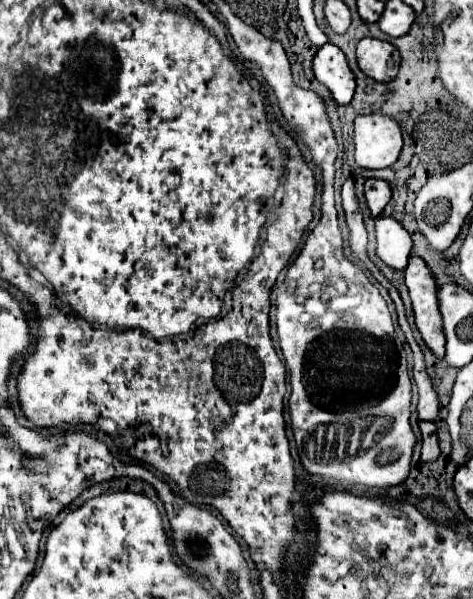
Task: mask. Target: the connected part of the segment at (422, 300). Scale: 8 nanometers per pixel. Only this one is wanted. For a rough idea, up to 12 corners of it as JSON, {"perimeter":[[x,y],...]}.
{"perimeter":[[410,255],[406,285],[424,343],[442,359],[438,285],[430,267]]}

